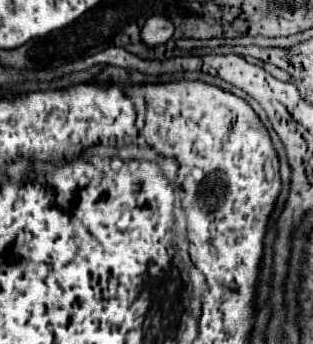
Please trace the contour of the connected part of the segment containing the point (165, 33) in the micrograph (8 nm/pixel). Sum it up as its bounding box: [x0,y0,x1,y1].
[141,16,173,46]

